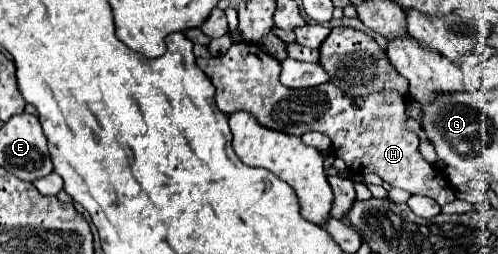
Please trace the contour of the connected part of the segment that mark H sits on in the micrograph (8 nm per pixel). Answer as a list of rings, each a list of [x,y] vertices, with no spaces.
[[[234,43],[224,55],[210,57],[210,59],[196,59],[196,65],[210,77],[212,85],[216,87],[216,105],[222,113],[234,113],[234,111],[250,111],[262,125],[290,133],[290,135],[304,135],[306,131],[320,131],[326,133],[332,141],[332,151],[336,157],[340,157],[348,169],[358,173],[376,173],[384,181],[388,181],[392,187],[400,187],[412,195],[424,195],[434,199],[438,205],[446,205],[456,199],[452,185],[446,181],[444,173],[438,171],[434,165],[430,165],[418,151],[418,137],[400,125],[406,121],[406,103],[404,97],[394,91],[384,91],[368,97],[348,97],[344,91],[334,87],[332,83],[324,83],[320,87],[310,89],[286,89],[280,85],[280,63],[266,51],[262,51],[256,43]]]

